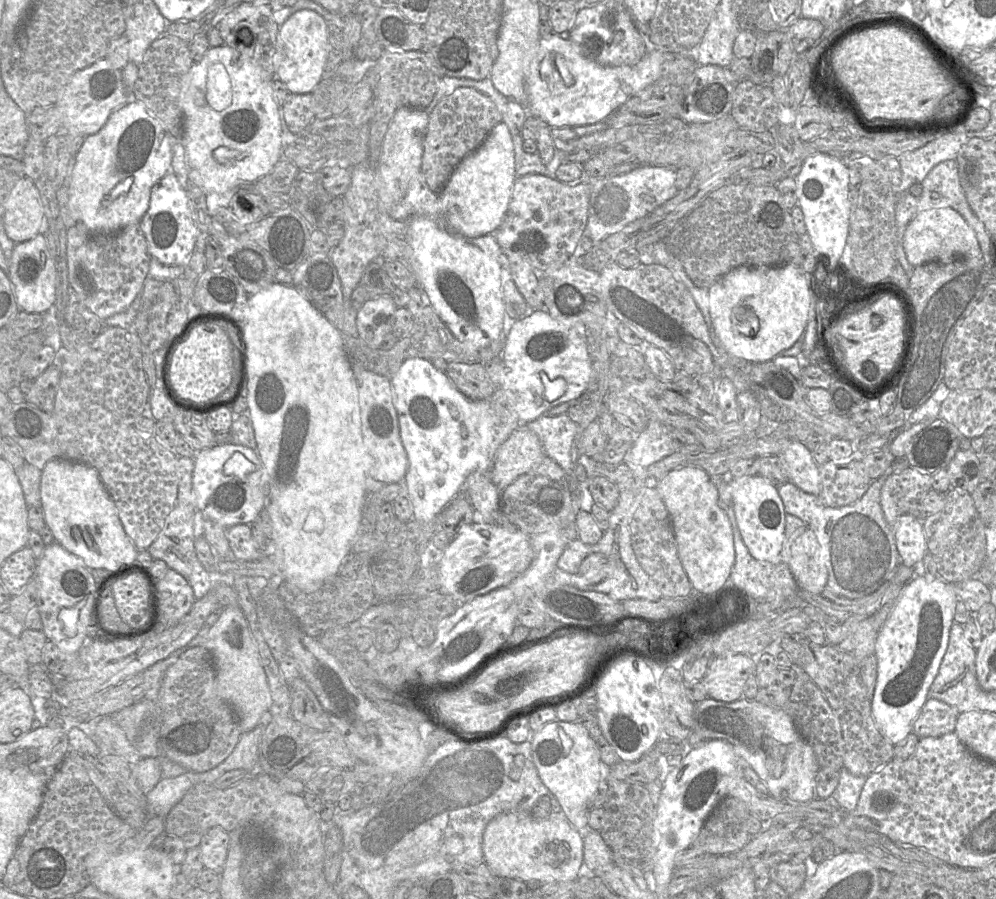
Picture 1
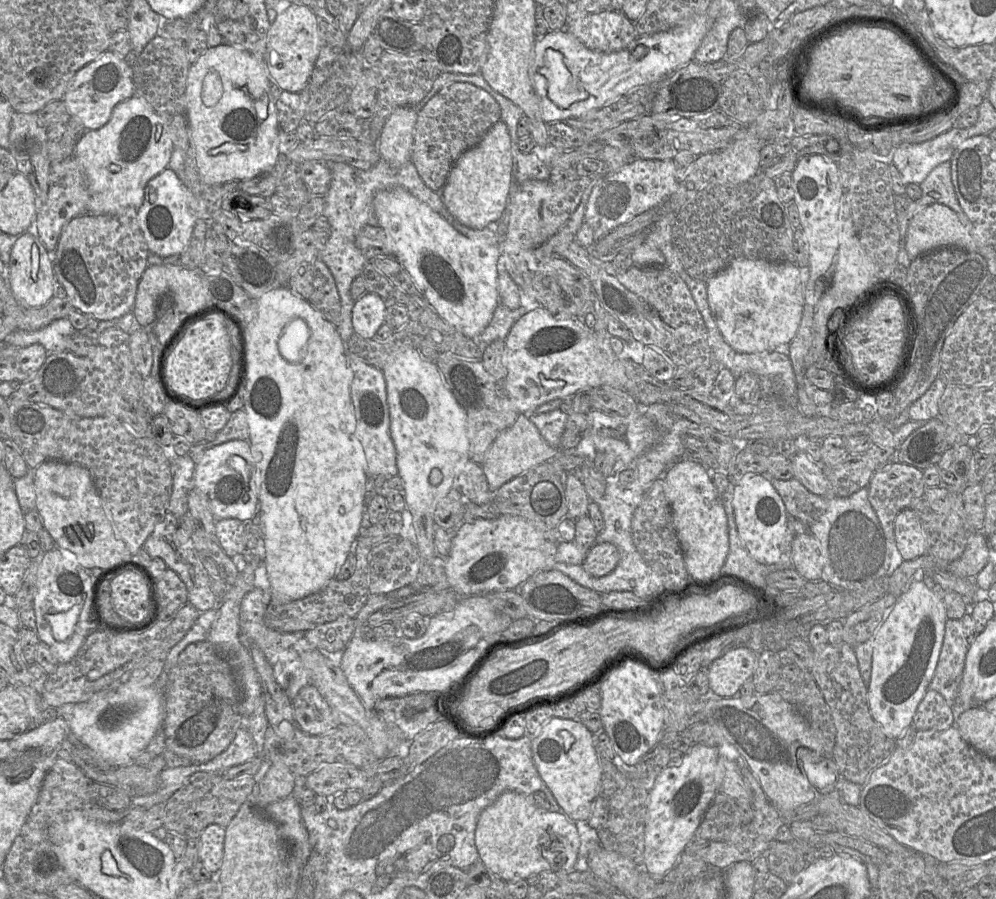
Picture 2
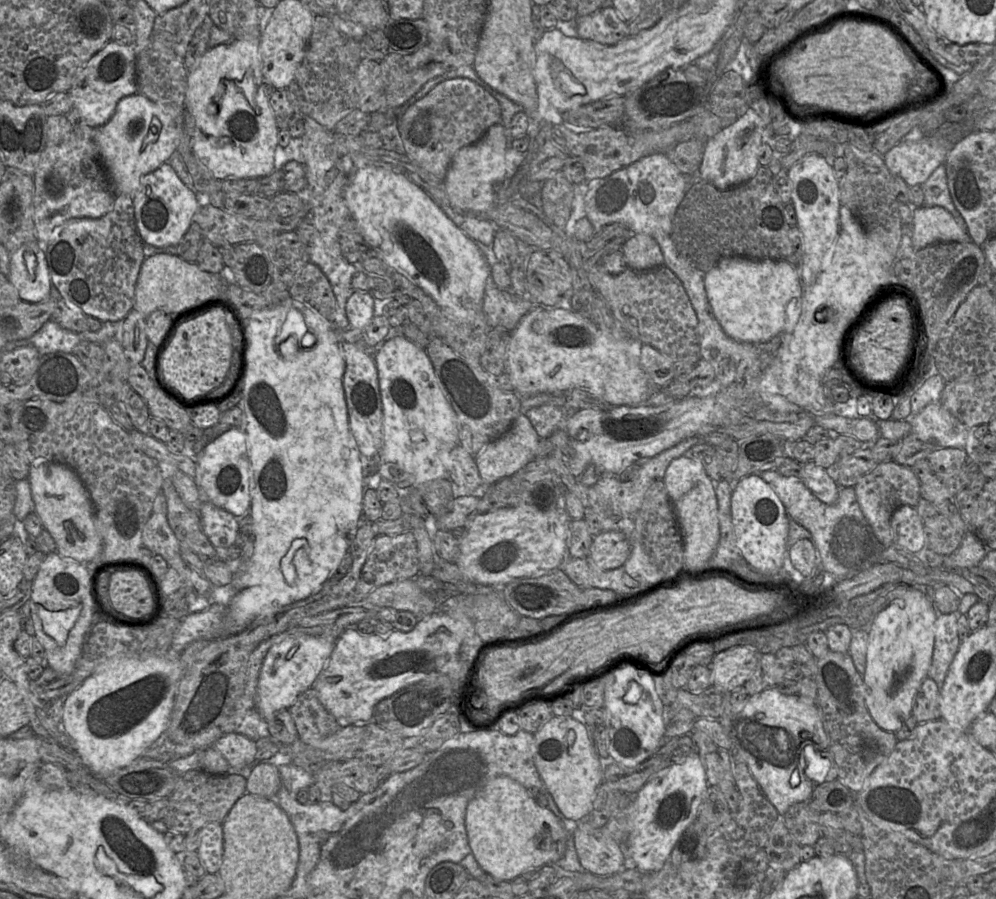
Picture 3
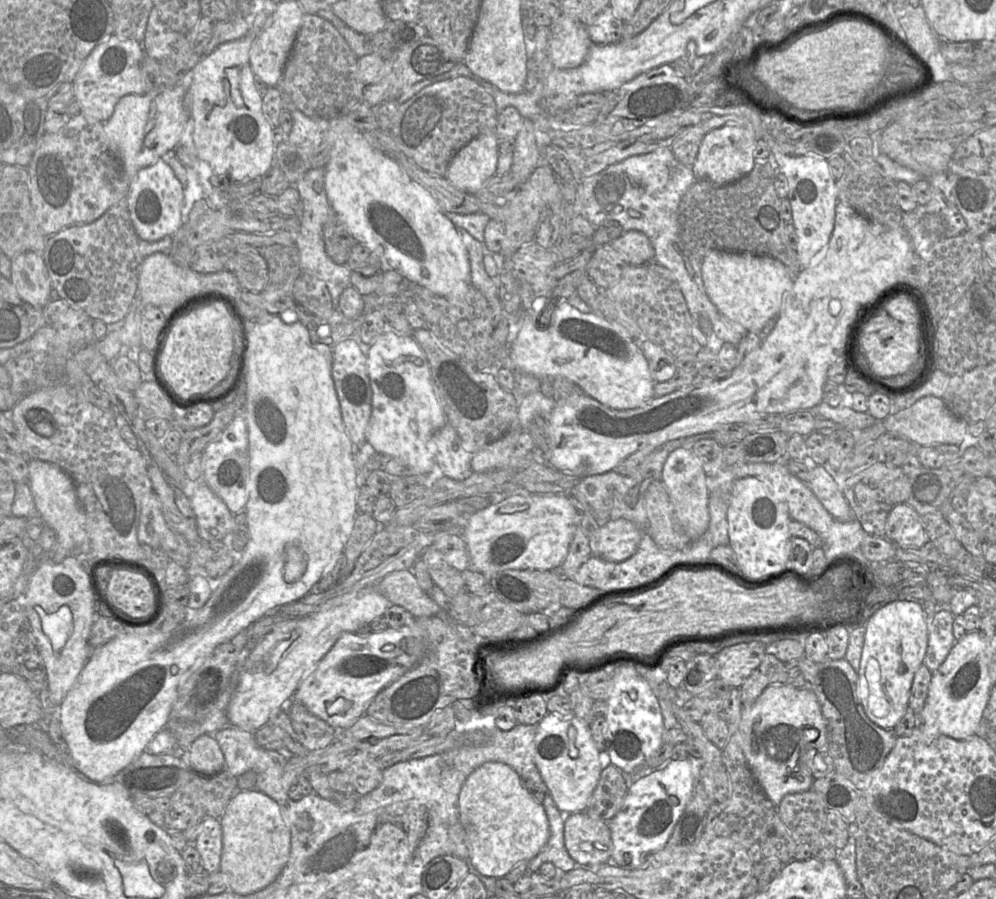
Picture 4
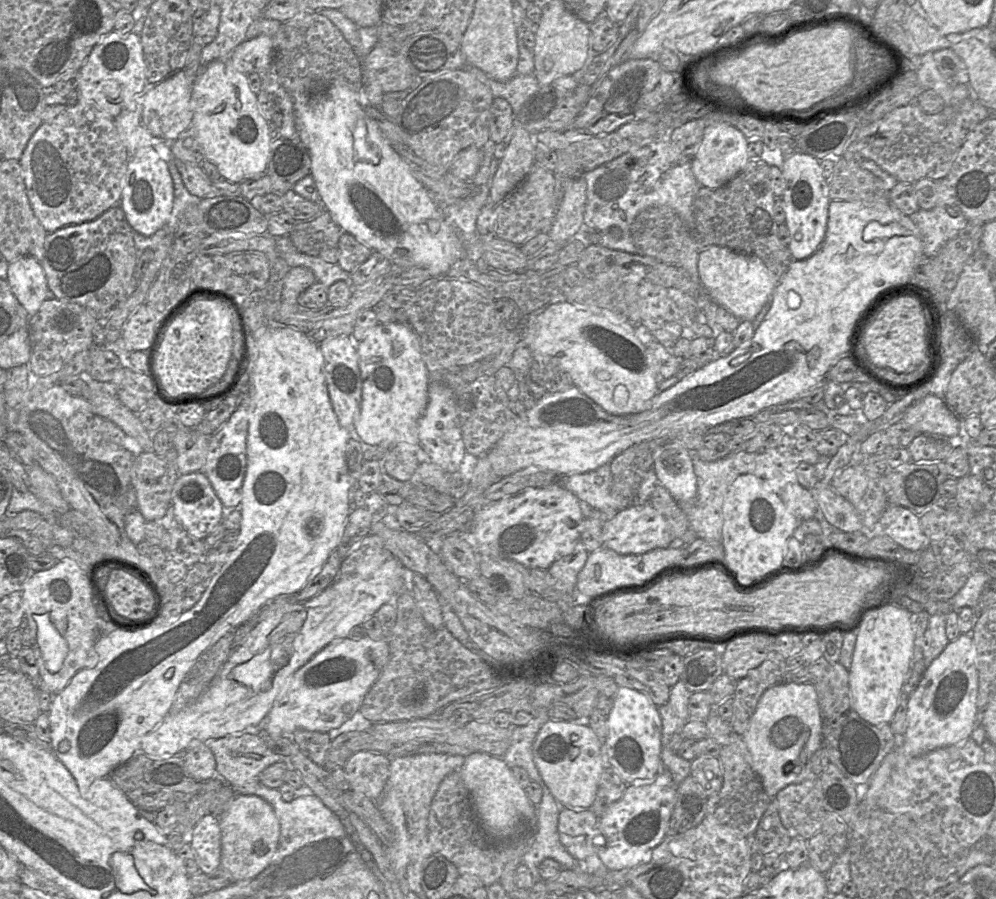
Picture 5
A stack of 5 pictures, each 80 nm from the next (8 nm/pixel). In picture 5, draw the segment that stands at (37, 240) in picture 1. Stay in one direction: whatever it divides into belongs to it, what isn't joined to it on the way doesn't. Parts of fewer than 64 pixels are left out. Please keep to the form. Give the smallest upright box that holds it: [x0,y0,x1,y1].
[6,256,49,315]

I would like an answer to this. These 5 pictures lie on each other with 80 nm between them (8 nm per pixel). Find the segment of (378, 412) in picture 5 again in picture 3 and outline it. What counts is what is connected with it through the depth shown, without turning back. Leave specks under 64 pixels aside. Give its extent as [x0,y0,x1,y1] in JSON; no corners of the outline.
[373,335,459,485]

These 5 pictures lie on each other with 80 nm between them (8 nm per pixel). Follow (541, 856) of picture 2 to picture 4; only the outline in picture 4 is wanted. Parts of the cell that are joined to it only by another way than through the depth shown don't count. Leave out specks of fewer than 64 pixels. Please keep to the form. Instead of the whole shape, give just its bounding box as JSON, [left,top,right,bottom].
[458,762,550,879]

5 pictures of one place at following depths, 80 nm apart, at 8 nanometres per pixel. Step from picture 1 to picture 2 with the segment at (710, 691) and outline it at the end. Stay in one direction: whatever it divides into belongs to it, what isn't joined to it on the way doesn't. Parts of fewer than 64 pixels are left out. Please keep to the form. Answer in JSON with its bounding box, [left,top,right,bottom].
[707,647,758,698]

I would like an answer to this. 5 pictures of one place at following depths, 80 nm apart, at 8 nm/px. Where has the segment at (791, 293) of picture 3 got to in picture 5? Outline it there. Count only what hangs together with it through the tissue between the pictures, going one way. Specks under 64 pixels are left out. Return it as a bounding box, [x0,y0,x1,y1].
[698,245,778,321]

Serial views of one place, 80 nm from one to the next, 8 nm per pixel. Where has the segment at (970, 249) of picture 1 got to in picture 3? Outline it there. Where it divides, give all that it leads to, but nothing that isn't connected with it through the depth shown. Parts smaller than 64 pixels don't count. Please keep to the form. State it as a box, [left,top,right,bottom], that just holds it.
[911,205,971,250]

